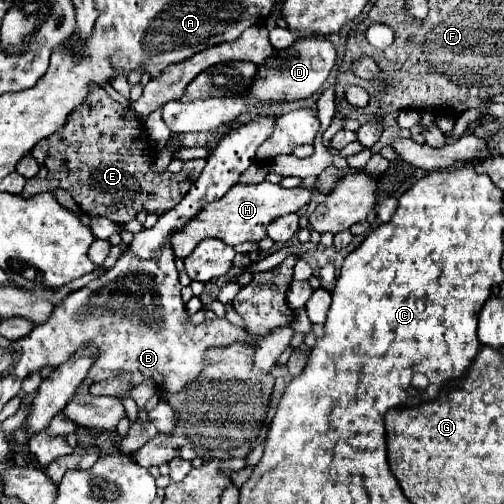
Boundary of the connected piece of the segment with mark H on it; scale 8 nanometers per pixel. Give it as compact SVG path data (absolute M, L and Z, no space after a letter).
M236 183L234 187L230 187L230 191L222 197L216 199L212 203L208 203L198 215L194 215L180 231L176 231L170 237L170 245L176 257L184 259L192 253L192 249L208 237L216 237L222 239L228 245L236 245L236 243L244 243L244 241L260 241L266 237L266 227L278 217L278 215L286 215L286 213L294 213L300 207L304 207L310 197L314 195L316 189L302 189L302 187L294 187L294 189L284 189L280 185L274 183L258 183L258 185L242 185Z

